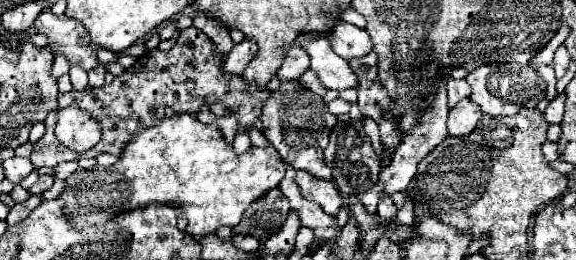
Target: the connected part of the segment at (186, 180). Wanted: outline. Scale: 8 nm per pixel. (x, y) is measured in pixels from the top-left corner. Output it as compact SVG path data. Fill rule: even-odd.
M182 114L178 118L162 120L162 124L146 128L140 134L136 134L134 140L126 144L124 154L114 166L96 168L92 172L86 172L86 170L74 172L66 180L70 186L60 196L60 200L66 204L68 214L74 214L78 224L102 224L102 222L108 222L112 216L134 210L138 206L146 206L150 202L168 204L170 200L178 200L182 202L182 210L188 214L186 232L194 236L194 240L200 240L202 236L216 232L220 226L234 228L242 220L242 214L252 202L262 198L268 190L280 186L284 172L286 172L286 164L282 162L274 146L266 146L266 148L252 146L244 154L234 154L232 144L226 142L222 130L216 124L204 124L192 118L190 114Z

